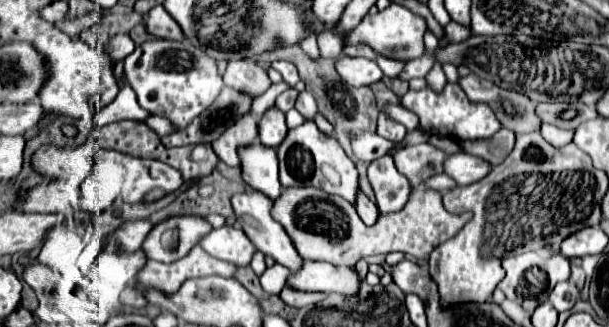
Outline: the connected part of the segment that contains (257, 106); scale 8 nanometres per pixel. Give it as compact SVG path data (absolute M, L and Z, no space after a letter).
M286 82L272 84L272 86L266 90L266 94L262 94L262 96L258 96L258 98L254 98L254 100L252 100L250 112L252 112L254 116L264 114L264 112L270 108L270 104L274 104L276 96L278 96L278 94L282 94L282 92L284 92L284 90L288 90L288 88L290 88L290 84L286 84Z

